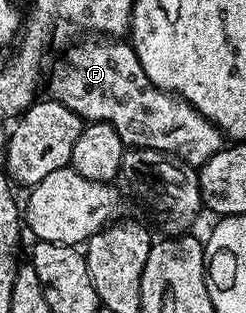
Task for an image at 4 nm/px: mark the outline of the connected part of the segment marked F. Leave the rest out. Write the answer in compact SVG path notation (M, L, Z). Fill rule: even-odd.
M98 36L95 42L86 42L79 50L74 50L63 62L54 66L54 71L49 71L48 86L50 82L49 97L55 102L62 102L69 110L76 112L87 123L107 122L116 128L123 147L152 148L165 154L171 154L187 162L192 167L200 167L208 164L216 152L220 152L224 145L222 129L212 120L208 120L192 104L188 104L179 98L177 94L169 94L167 90L161 90L154 86L152 80L148 80L148 72L140 65L133 45L126 40L115 40L110 36Z

